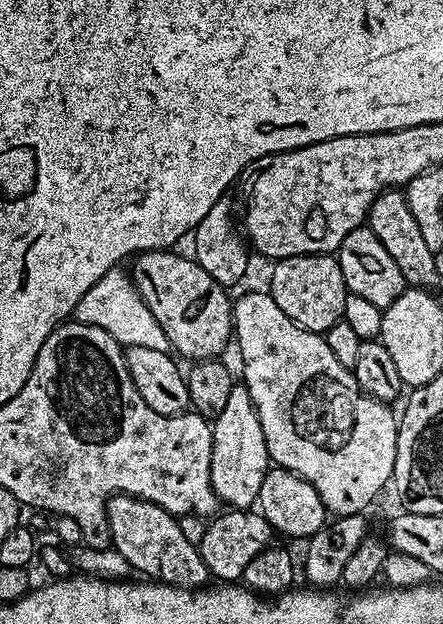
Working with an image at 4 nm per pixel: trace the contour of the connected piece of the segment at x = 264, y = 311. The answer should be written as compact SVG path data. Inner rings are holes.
M261 290L236 295L233 303L233 332L243 352L243 385L259 416L270 459L280 469L294 470L298 476L306 478L315 492L319 492L330 515L368 511L373 496L391 482L397 455L398 419L389 411L390 407L386 403L362 390L352 369L335 360L335 352L331 352L322 335L295 324L285 315L283 308L275 304L273 295Z

